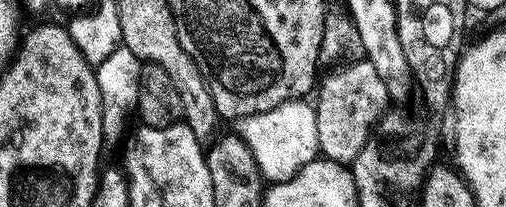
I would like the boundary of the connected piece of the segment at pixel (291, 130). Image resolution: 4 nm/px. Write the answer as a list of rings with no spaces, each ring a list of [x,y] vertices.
[[[305,99],[289,100],[272,110],[244,116],[236,124],[236,135],[252,150],[263,181],[279,184],[292,179],[308,162],[319,159],[314,104]]]

